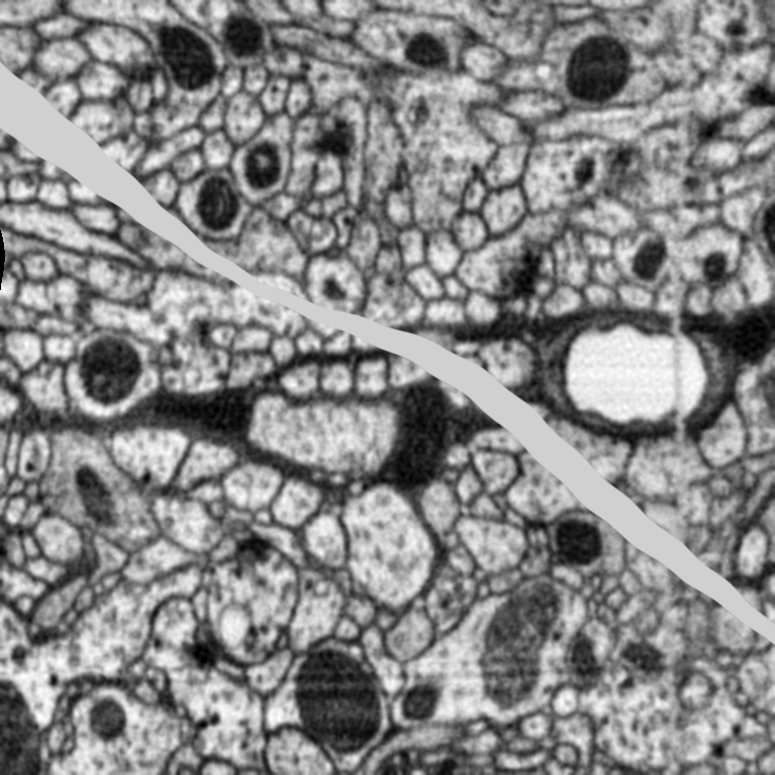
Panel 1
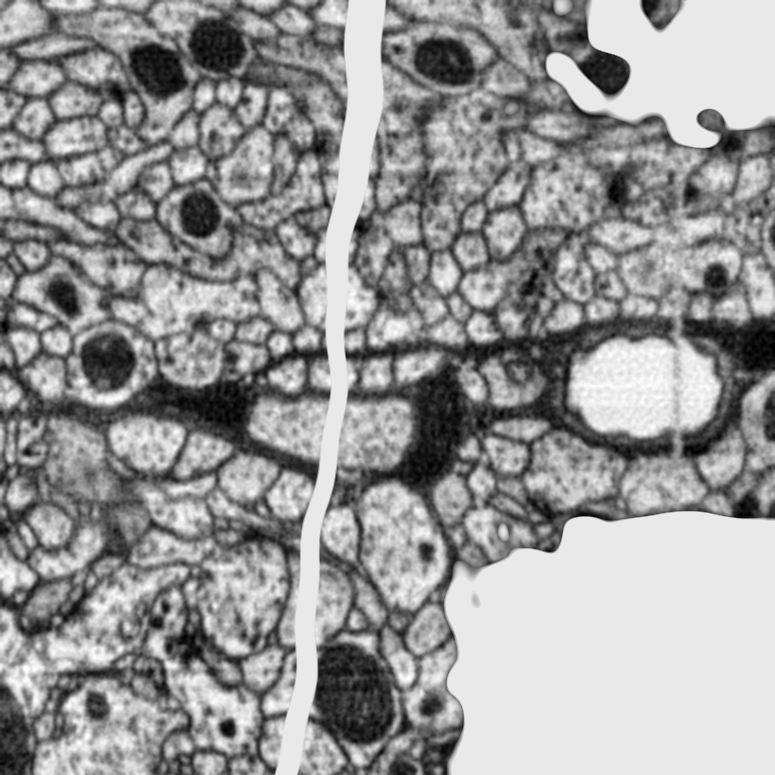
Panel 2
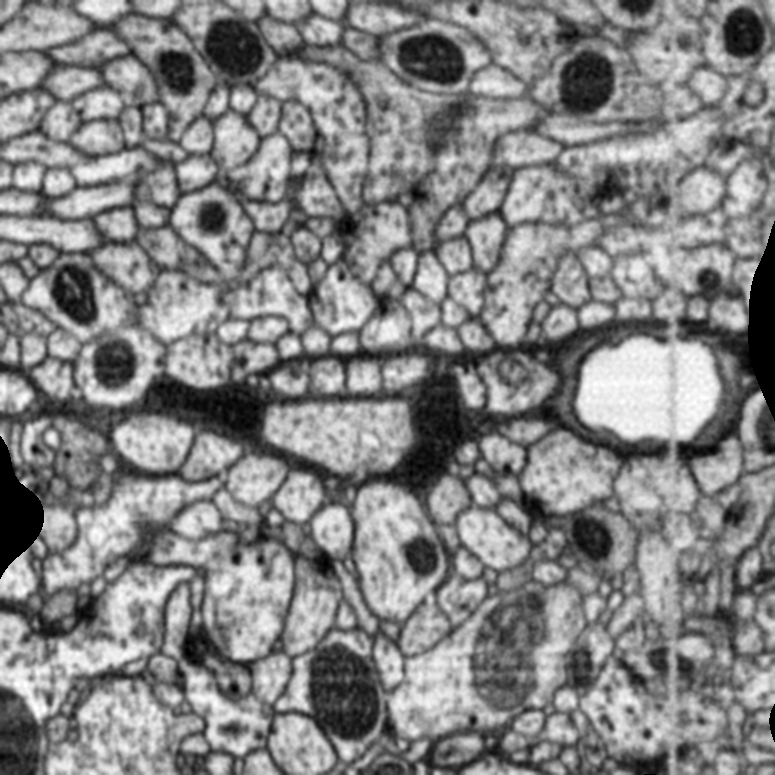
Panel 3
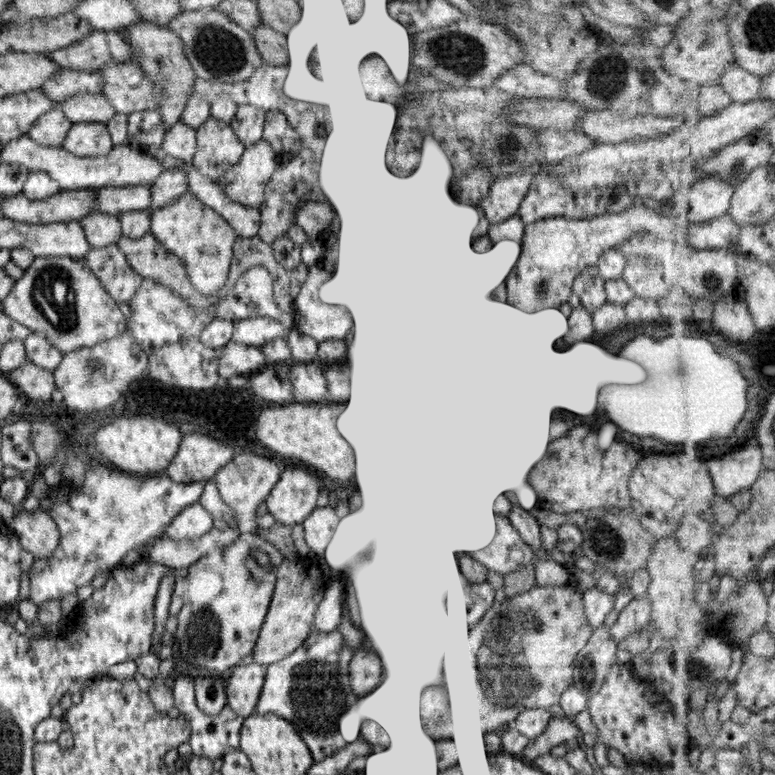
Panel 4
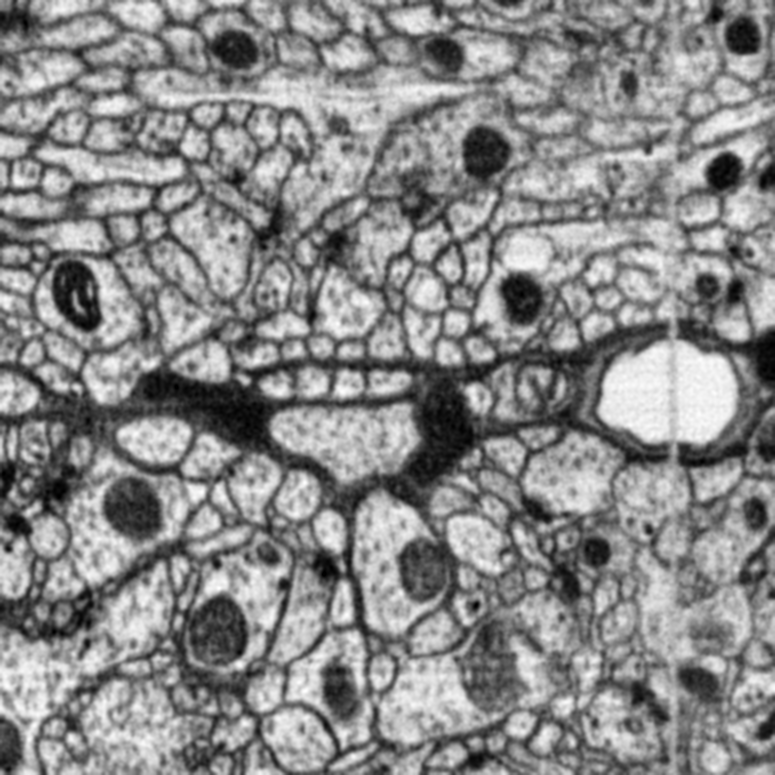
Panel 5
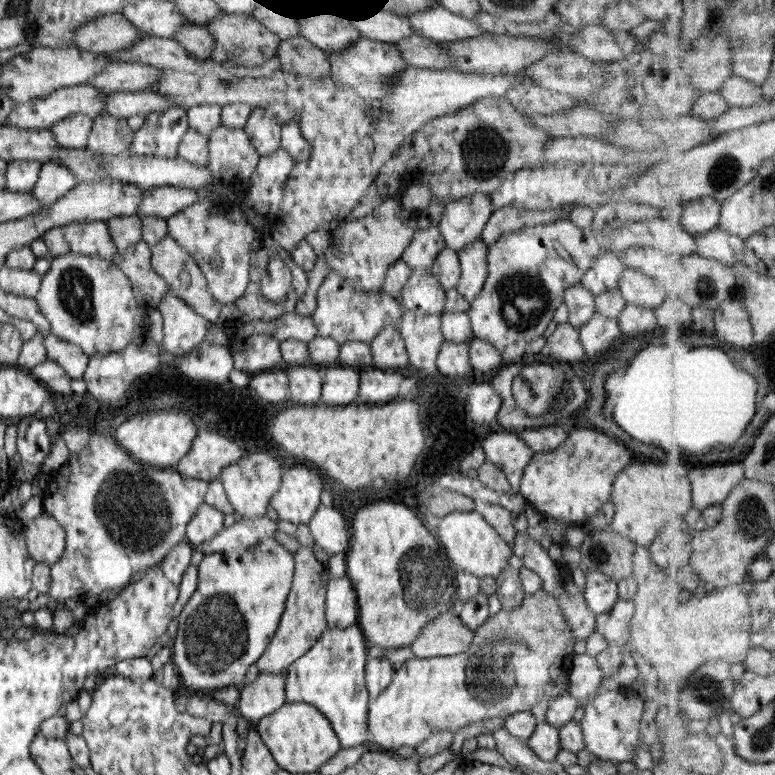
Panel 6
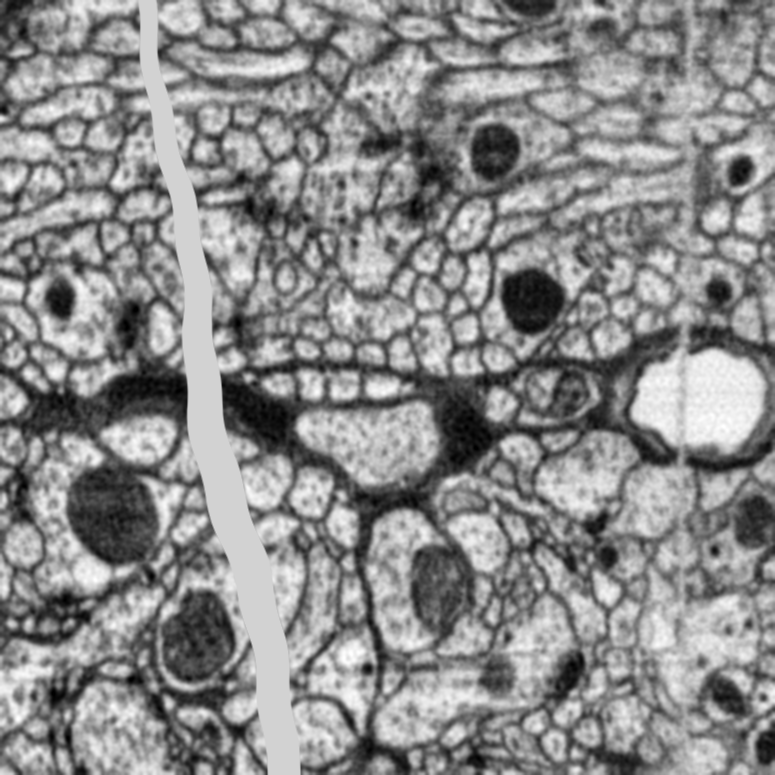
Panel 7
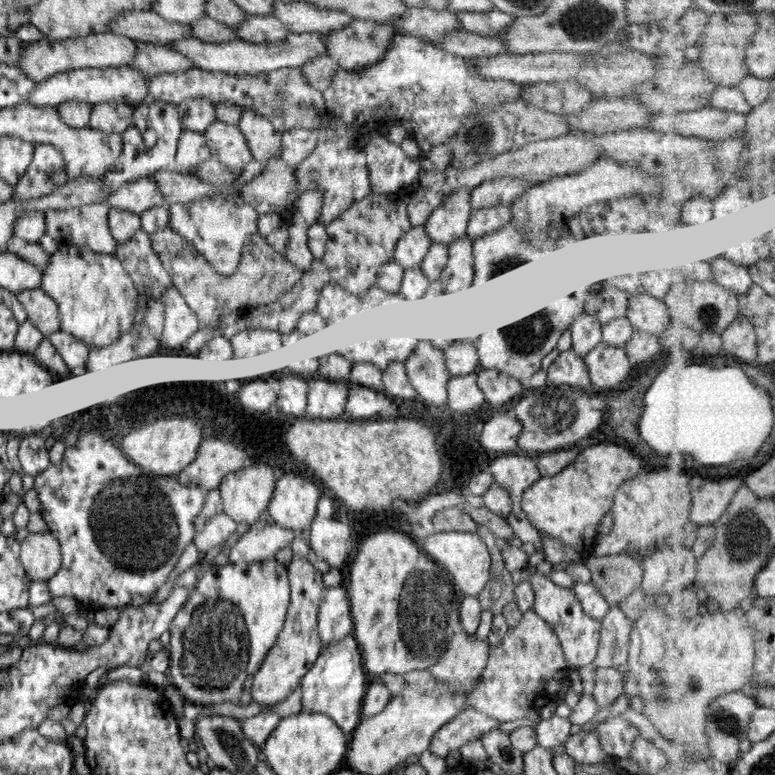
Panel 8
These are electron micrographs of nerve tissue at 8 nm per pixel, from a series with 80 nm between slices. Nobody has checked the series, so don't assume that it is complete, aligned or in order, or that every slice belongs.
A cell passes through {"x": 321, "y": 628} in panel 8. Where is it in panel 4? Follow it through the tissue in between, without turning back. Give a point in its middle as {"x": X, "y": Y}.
{"x": 329, "y": 614}

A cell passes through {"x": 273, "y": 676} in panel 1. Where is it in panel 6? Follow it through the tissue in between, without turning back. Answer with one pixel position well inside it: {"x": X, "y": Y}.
{"x": 256, "y": 700}

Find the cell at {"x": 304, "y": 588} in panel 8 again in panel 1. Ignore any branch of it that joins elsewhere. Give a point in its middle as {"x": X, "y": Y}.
{"x": 322, "y": 602}

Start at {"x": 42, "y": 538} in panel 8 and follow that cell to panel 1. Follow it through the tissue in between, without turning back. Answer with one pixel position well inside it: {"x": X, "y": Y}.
{"x": 61, "y": 540}

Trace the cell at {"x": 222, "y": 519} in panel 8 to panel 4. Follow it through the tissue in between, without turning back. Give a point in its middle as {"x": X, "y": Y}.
{"x": 193, "y": 522}

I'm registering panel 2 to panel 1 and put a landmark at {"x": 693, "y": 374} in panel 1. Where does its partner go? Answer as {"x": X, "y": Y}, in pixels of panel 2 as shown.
{"x": 692, "y": 381}

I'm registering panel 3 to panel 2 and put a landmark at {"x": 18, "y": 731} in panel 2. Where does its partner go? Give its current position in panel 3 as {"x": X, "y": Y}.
{"x": 33, "y": 733}

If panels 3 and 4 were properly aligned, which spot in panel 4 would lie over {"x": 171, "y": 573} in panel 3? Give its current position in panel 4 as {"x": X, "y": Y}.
{"x": 157, "y": 576}

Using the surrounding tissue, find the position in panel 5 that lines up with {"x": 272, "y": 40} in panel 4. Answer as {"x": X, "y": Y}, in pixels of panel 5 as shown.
{"x": 288, "y": 37}

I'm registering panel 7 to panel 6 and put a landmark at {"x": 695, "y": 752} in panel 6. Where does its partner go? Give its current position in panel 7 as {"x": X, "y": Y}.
{"x": 707, "y": 750}

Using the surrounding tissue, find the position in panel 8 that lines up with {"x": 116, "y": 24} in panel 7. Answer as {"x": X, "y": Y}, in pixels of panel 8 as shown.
{"x": 118, "y": 6}

